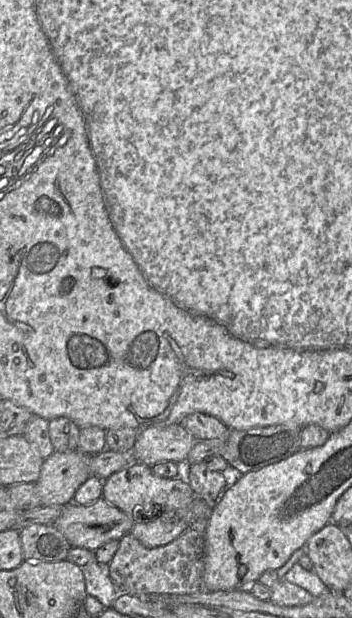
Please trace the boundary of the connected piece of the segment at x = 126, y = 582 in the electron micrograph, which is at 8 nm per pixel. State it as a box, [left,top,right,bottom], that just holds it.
[108,527,207,596]

